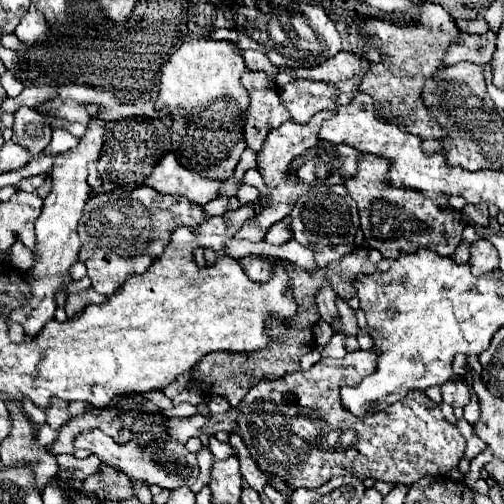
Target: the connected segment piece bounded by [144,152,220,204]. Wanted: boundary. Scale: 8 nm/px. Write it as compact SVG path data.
M170 152L162 156L162 162L158 162L158 166L154 166L144 186L150 186L162 194L184 196L196 204L206 204L216 198L220 182L202 178L198 172L182 166Z

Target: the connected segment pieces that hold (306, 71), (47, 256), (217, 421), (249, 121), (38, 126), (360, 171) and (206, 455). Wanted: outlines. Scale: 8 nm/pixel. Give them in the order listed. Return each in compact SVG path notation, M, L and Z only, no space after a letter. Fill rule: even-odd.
M338 52L334 58L328 58L324 64L314 68L292 68L286 70L292 78L304 78L312 82L324 82L338 88L338 104L346 104L352 100L354 92L366 74L366 64L358 62L356 54L352 52Z
M88 106L90 110L90 124L86 126L84 136L80 138L78 146L56 154L56 160L52 164L50 170L50 178L52 178L52 188L44 200L42 206L42 214L36 220L36 238L38 244L34 248L36 254L36 264L34 264L34 274L36 278L30 280L30 290L32 290L32 298L28 298L26 306L22 306L20 310L14 310L10 314L10 320L22 324L26 338L34 338L44 324L54 318L54 294L58 290L64 290L68 286L68 270L74 262L78 262L78 250L80 250L80 240L78 240L78 232L76 226L82 218L82 210L84 204L90 196L90 186L86 182L88 176L88 164L96 162L100 158L102 152L102 142L104 142L104 132L106 132L106 120L98 118L98 106Z
M358 350L352 354L346 354L344 358L322 358L318 364L314 364L308 372L292 372L286 374L280 380L260 380L248 396L232 408L226 414L214 414L210 418L202 414L194 414L188 418L168 418L164 422L166 434L178 442L186 442L192 436L200 434L216 434L220 430L226 430L230 434L238 434L244 444L250 450L250 456L258 464L258 468L266 474L274 474L282 478L290 490L298 488L318 488L326 484L332 476L342 474L354 474L356 478L374 478L384 480L390 484L404 484L410 486L418 482L420 478L428 474L446 474L446 470L452 470L458 466L464 450L466 440L460 434L460 430L444 418L440 412L440 406L434 404L424 392L408 392L406 398L390 404L386 410L374 412L370 418L356 418L340 404L340 388L342 386L358 386L368 374L374 372L374 366L378 362L378 354L374 350Z
M246 72L242 84L250 94L250 106L246 114L246 144L254 152L262 148L264 138L272 126L280 126L290 120L290 114L278 98L278 86L266 80L264 72Z
M26 106L20 108L14 114L12 142L24 146L32 154L42 152L50 144L50 138L52 138L52 128L46 124L44 118L46 116L42 116L34 108L26 108Z
M362 154L358 158L358 168L352 176L344 178L348 194L358 204L360 228L366 238L366 246L378 250L384 258L398 258L404 252L414 252L418 248L434 250L442 256L452 256L454 248L460 244L460 234L464 224L454 218L454 210L446 196L424 198L418 190L404 190L386 184L386 172L390 164L374 154Z
M204 446L200 452L198 452L198 462L200 462L200 474L198 474L198 480L192 484L192 492L194 494L198 494L206 484L208 484L208 480L210 480L210 470L212 470L212 460L214 460L214 456L212 456L212 452L208 450L208 446Z

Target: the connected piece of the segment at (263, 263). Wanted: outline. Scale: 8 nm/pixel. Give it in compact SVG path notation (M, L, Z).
M246 256L240 258L242 268L246 270L246 276L254 282L266 282L268 280L268 270L274 270L274 260L272 258L262 258L262 256Z

